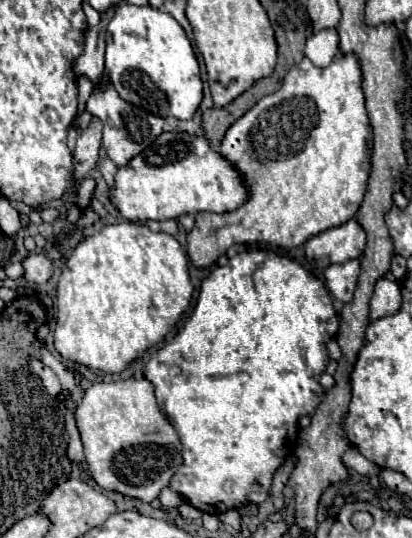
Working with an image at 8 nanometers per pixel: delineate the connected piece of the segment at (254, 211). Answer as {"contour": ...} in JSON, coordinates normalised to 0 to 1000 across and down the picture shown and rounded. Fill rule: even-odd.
{"contour":[[[818,100],[794,126],[769,126],[750,108],[735,108],[692,138],[682,167],[638,178],[551,242],[532,279],[595,323],[609,361],[604,372],[566,394],[483,394],[473,401],[473,424],[454,435],[454,468],[473,494],[522,491],[561,454],[658,450],[687,461],[716,461],[740,454],[755,439],[828,420],[867,398],[900,316],[900,230],[876,156],[876,119],[862,100]]]}

